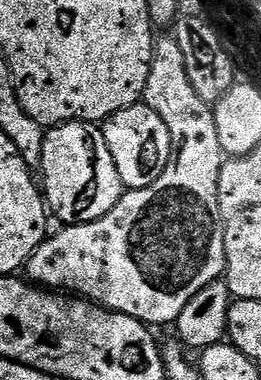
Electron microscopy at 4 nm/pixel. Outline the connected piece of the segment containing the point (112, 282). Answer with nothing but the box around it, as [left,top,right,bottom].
[26,34,226,326]

